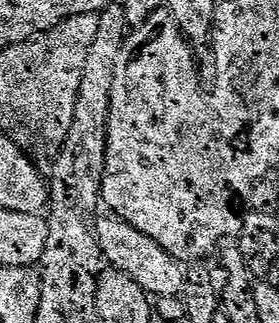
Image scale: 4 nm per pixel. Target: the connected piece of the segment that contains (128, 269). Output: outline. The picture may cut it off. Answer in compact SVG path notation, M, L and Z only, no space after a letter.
M106 216L100 219L99 225L97 221L94 226L104 262L110 268L129 275L152 298L158 299L165 295L180 296L187 284L187 273L181 262L173 255L169 255L169 251L165 251L165 247L161 247L161 243L149 239L149 235L145 235L145 231L137 231L137 227L133 227L122 217Z

